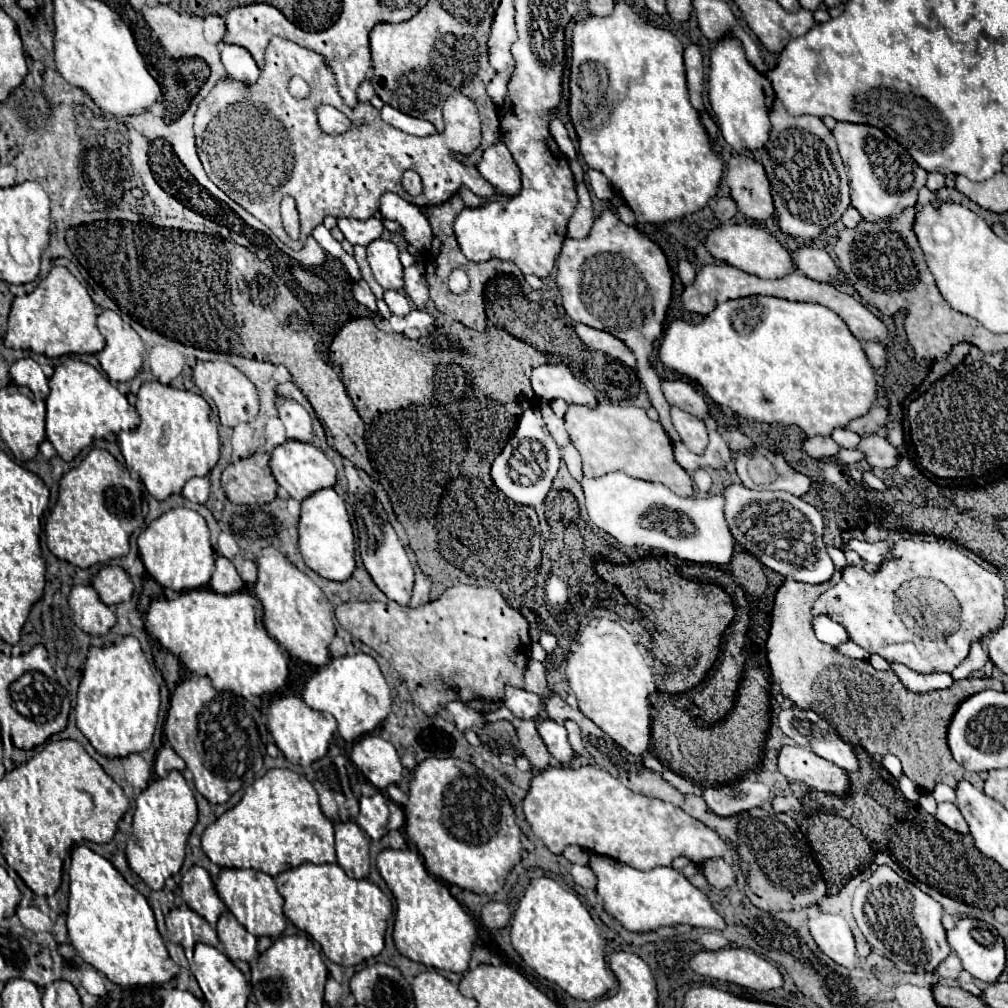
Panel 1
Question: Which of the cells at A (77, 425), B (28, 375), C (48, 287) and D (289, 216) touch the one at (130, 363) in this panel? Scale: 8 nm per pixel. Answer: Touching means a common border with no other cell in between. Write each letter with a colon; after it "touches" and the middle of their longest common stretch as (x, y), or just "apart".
A: touches (108, 379)
B: apart
C: touches (100, 333)
D: apart

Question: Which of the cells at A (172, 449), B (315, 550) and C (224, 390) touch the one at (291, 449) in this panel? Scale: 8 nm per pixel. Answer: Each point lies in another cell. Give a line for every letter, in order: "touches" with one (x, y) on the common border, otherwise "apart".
A: apart
B: touches (315, 491)
C: apart

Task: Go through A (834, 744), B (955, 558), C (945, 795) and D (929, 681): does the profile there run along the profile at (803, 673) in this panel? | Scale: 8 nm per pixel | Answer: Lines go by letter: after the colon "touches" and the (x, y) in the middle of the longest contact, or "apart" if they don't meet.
A: touches (827, 720)
B: touches (826, 590)
C: touches (944, 783)
D: touches (917, 692)

